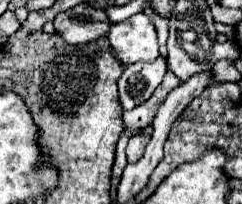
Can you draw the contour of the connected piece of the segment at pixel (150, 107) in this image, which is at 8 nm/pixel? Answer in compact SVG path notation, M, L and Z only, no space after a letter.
M167 71L161 85L153 91L153 95L151 95L151 99L147 99L147 103L141 103L139 107L135 107L131 111L123 111L123 133L133 137L133 135L141 133L145 127L149 127L153 123L153 117L155 117L157 109L165 101L167 93L171 89L175 89L177 85L179 85L179 79L175 79L175 75L171 75Z

